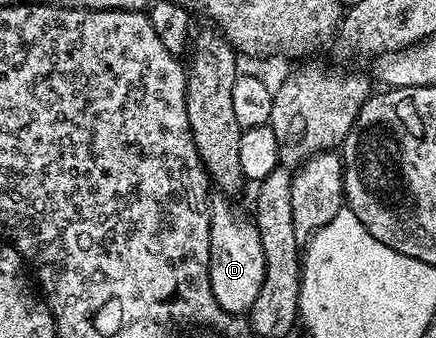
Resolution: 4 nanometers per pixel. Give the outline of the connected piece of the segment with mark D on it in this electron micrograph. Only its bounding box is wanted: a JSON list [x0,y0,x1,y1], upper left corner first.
[210,195,266,313]

